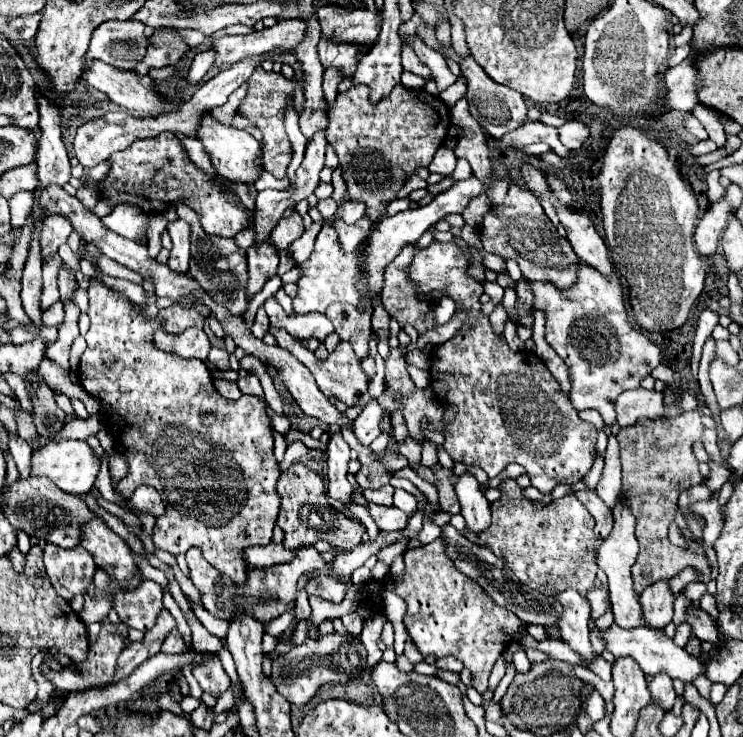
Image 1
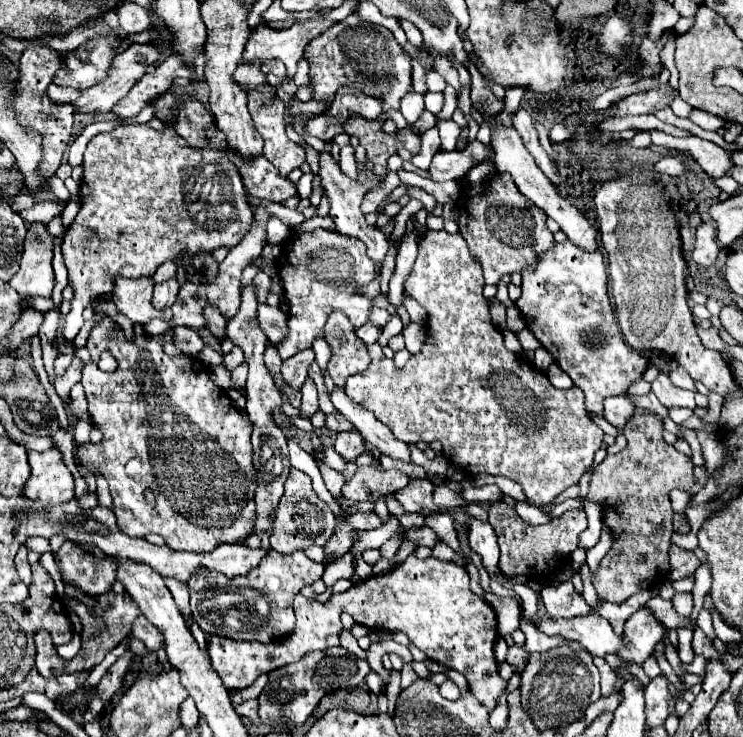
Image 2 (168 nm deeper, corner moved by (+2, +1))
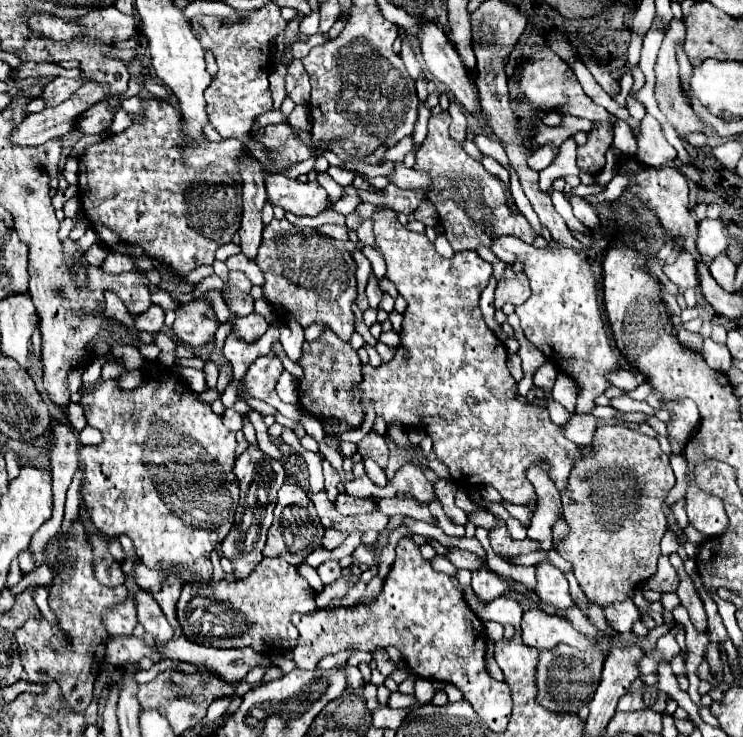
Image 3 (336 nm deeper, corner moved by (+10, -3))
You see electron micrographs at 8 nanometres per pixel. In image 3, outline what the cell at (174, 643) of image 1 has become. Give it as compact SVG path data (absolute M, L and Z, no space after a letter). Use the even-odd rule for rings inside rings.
M125 598L125 602L107 608L103 612L103 626L109 632L109 636L117 636L117 634L129 636L137 626L137 608L133 598Z

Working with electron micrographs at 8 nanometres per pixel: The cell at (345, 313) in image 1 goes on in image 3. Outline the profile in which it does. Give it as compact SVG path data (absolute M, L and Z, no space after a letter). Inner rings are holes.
M325 330L317 340L303 344L301 360L297 362L303 368L303 376L295 378L299 390L299 402L305 412L309 412L319 422L337 420L345 422L351 430L361 428L365 410L361 406L361 394L353 394L351 388L361 382L361 360L351 344L337 338L333 330Z

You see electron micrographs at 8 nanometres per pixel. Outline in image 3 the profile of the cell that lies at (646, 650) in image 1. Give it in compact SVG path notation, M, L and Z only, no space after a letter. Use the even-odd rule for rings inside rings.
M531 608L523 614L521 628L523 642L537 650L551 650L557 644L569 644L579 650L587 650L589 646L593 646L593 638L577 634L577 630L569 626L569 622L557 616L549 616L539 608Z

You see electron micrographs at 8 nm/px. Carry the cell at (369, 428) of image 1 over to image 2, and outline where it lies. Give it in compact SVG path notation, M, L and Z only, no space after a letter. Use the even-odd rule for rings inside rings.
M353 428L353 430L349 430L349 432L337 434L335 450L337 450L345 460L355 460L359 454L371 454L371 452L365 448L365 440L361 438L361 432L359 432L357 428Z

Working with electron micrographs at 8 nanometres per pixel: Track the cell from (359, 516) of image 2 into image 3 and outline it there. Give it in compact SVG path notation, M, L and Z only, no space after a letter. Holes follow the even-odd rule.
M327 528L327 530L325 530L325 536L323 536L323 542L321 542L321 548L333 550L333 548L337 548L345 538L347 538L347 532L341 532L341 530L335 530L335 528Z

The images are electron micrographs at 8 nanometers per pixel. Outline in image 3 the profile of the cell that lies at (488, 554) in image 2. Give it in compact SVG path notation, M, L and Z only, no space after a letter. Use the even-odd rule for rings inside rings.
M481 568L481 570L473 572L473 590L479 600L489 604L491 600L507 594L509 588L507 588L507 582L501 580L495 572Z

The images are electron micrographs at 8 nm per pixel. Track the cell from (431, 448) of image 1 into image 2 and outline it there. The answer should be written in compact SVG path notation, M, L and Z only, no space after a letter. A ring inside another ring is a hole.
M391 514L389 520L377 530L357 530L357 540L353 542L349 552L353 556L357 556L369 548L381 548L395 534L397 528L399 528L399 518L395 514Z

